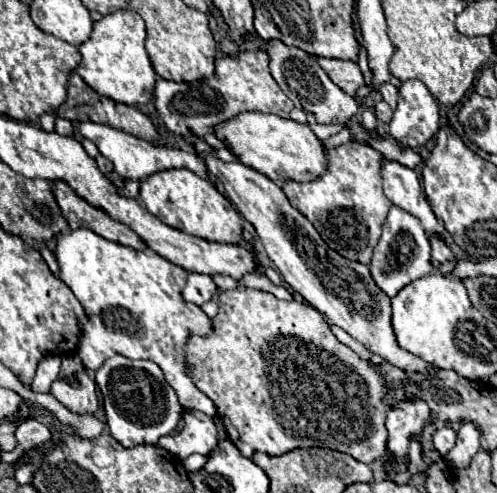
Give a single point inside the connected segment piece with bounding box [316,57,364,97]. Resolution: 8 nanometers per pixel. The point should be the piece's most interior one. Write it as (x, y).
(346, 74)

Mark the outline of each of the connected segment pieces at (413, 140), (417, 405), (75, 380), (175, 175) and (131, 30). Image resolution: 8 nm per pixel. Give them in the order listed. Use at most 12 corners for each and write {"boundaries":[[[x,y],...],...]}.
{"boundaries":[[[404,81],[390,135],[420,147],[438,131],[428,87]],[[406,401],[386,417],[384,461],[408,455],[408,439],[420,435],[430,409]],[[64,357],[50,393],[72,413],[96,413],[96,383]],[[166,169],[140,185],[148,213],[188,235],[242,241],[242,217],[204,177]],[[120,9],[94,23],[76,73],[104,97],[150,101],[146,25]]]}

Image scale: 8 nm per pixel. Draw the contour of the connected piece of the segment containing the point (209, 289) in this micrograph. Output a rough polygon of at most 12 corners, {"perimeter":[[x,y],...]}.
{"perimeter":[[188,273],[186,303],[204,305],[216,293],[212,277]]}

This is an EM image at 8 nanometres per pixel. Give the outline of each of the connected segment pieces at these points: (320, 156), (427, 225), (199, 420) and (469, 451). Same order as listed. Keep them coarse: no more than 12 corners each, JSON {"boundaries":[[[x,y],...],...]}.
{"boundaries":[[[258,111],[216,127],[240,163],[274,183],[328,171],[326,147]],[[382,155],[386,197],[422,221],[444,233],[414,169]],[[184,411],[184,427],[158,445],[178,459],[210,455],[218,445],[212,417]],[[462,421],[446,455],[452,469],[468,467],[480,451],[480,431]]]}

